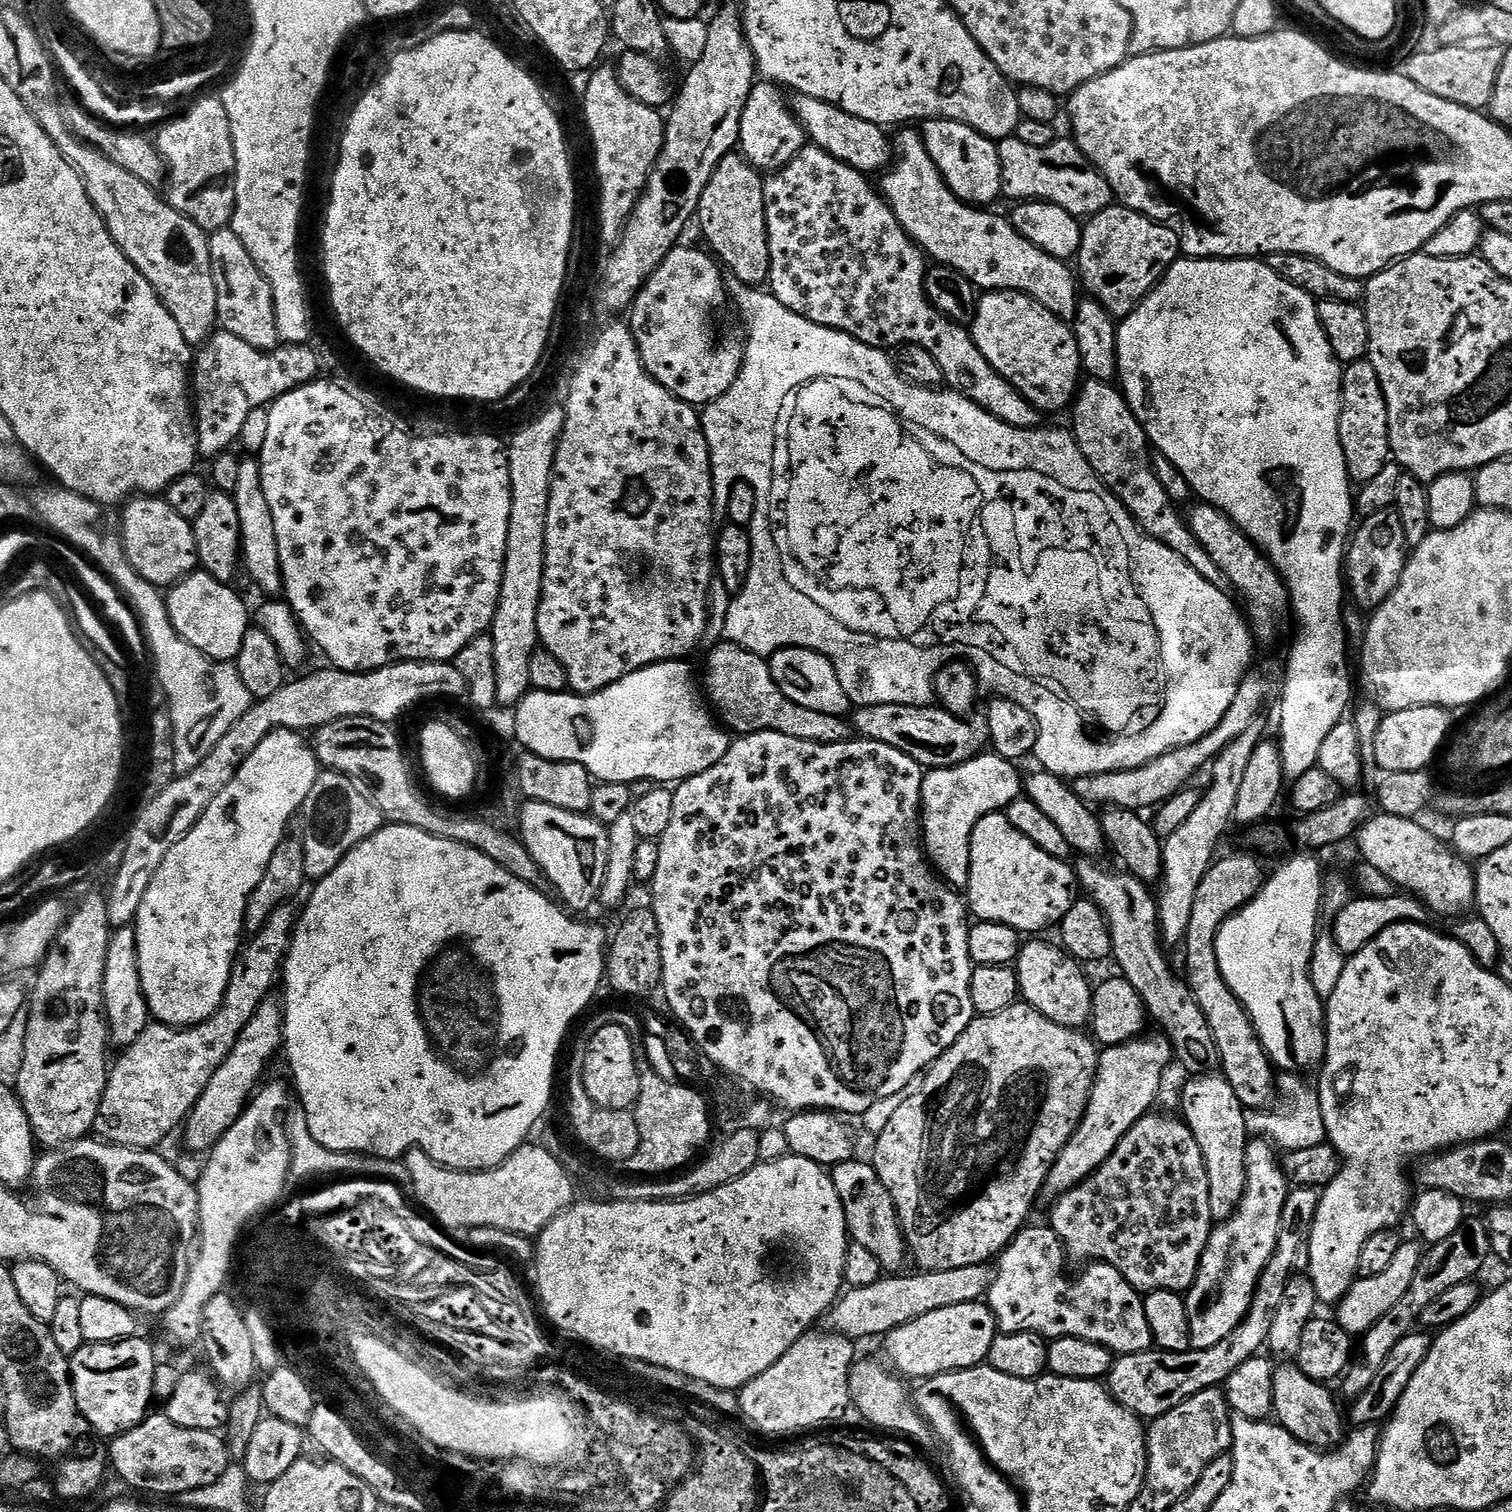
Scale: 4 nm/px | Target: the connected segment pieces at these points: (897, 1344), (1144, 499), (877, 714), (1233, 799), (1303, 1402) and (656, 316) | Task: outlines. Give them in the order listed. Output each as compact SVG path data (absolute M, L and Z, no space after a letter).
M977 1302L946 1306L946 1310L930 1310L930 1314L922 1314L922 1318L914 1318L914 1322L906 1322L889 1332L883 1337L882 1344L888 1355L887 1363L901 1377L923 1382L929 1376L941 1376L943 1372L981 1367L987 1361L996 1335L994 1314L987 1303Z
M1085 379L1076 393L1071 412L1070 431L1076 439L1078 450L1082 450L1097 478L1132 515L1141 532L1152 540L1162 542L1162 546L1170 546L1170 550L1174 550L1178 558L1186 558L1186 562L1190 562L1190 566L1194 566L1194 570L1198 570L1198 574L1202 574L1206 582L1223 585L1225 579L1222 570L1218 570L1218 566L1210 562L1210 554L1206 554L1198 538L1194 538L1182 512L1180 516L1176 509L1179 507L1170 498L1170 494L1162 490L1162 482L1158 482L1152 469L1153 453L1150 451L1148 436L1130 410L1123 391L1107 380Z
M896 703L861 705L853 711L850 722L863 739L902 750L926 770L952 768L979 755L981 748L977 732L962 719L932 707L910 707Z
M1263 715L1256 716L1254 722L1250 722L1250 726L1242 734L1238 734L1234 742L1230 742L1230 746L1226 746L1216 755L1210 765L1212 781L1203 789L1198 806L1194 806L1190 818L1186 818L1186 822L1182 822L1182 826L1178 826L1174 834L1163 837L1164 869L1160 871L1158 881L1158 931L1165 945L1179 945L1187 934L1190 912L1195 904L1195 891L1214 863L1216 847L1219 846L1224 831L1227 830L1228 824L1233 823L1234 806L1238 802L1238 786L1242 786L1246 762L1250 762L1250 754L1254 754L1256 747L1266 739L1264 719Z
M1284 1362L1279 1365L1274 1374L1274 1413L1275 1423L1282 1425L1298 1442L1311 1448L1332 1450L1344 1443L1346 1427L1336 1404L1332 1401L1331 1387L1320 1384L1316 1380L1306 1378L1295 1363Z
M684 247L672 248L670 254L666 254L666 258L654 270L654 274L650 274L650 278L636 295L636 301L632 303L632 317L627 317L626 323L632 329L638 354L650 375L682 402L693 406L707 406L722 398L722 394L726 394L726 390L734 386L740 367L744 365L745 341L716 340L716 324L712 319L715 318L716 311L723 306L724 296L726 300L725 273L721 265L703 247Z

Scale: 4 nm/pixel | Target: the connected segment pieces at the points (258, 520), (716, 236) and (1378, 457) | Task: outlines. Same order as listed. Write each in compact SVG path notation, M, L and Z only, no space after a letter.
M241 459L238 466L238 486L231 492L234 506L238 506L238 522L242 522L240 531L240 551L242 568L248 576L261 588L268 598L276 598L284 591L284 575L282 562L278 558L278 537L274 535L274 514L270 514L270 505L266 502L266 494L262 491L262 470L259 459Z
M729 154L722 158L722 162L718 162L706 190L702 190L702 202L698 213L698 224L700 220L700 228L704 231L705 238L708 239L707 247L714 253L715 259L727 269L732 280L741 280L743 284L749 286L767 285L770 274L764 181L765 177L753 168L743 156Z
M1366 358L1343 369L1340 395L1340 441L1342 454L1346 454L1346 470L1353 485L1370 482L1390 463L1390 438L1388 437L1388 411L1382 394L1382 382L1374 374L1374 366Z

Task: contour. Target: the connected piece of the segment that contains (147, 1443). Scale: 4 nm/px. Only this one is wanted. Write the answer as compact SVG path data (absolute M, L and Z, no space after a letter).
M149 1414L142 1423L134 1426L134 1430L111 1437L107 1449L111 1471L117 1472L136 1491L133 1493L149 1492L152 1495L149 1497L152 1498L164 1498L160 1496L182 1498L190 1490L211 1486L212 1483L218 1482L218 1478L222 1478L230 1463L227 1442L220 1432L186 1430L186 1426L174 1426L174 1422L170 1422L170 1418L163 1414L157 1416Z

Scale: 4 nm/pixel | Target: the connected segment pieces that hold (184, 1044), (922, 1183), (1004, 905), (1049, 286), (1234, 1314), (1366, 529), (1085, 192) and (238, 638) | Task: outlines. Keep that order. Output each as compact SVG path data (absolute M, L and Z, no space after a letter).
M291 903L278 906L257 932L243 941L232 964L232 977L220 1009L210 1019L192 1028L149 1023L132 1045L119 1053L117 1060L115 1057L96 1115L94 1132L99 1139L129 1148L152 1150L175 1128L177 1131L183 1125L246 1022L250 1022L258 1005L271 993L268 991L272 983L275 980L277 983L298 919L297 913L292 913L292 907Z
M1017 1002L1011 1004L1006 1010L1002 1010L993 1016L977 1015L970 1027L965 1028L963 1034L956 1038L954 1043L949 1044L945 1052L940 1053L937 1060L932 1061L931 1068L927 1069L924 1081L922 1082L922 1090L918 1090L918 1094L910 1094L906 1098L906 1102L902 1102L902 1106L898 1106L898 1111L890 1118L890 1122L886 1126L886 1130L882 1130L875 1137L876 1153L870 1156L871 1163L876 1169L878 1178L886 1186L886 1190L890 1194L890 1198L896 1207L896 1213L900 1219L900 1229L904 1231L904 1243L907 1244L911 1259L916 1259L916 1268L925 1272L937 1272L938 1270L958 1270L958 1266L974 1266L975 1264L988 1264L995 1261L1003 1252L1004 1248L1011 1240L1020 1233L1021 1228L1029 1223L1028 1215L1032 1212L1032 1207L1036 1204L1036 1195L1039 1197L1044 1191L1044 1183L1050 1174L1050 1170L1054 1166L1054 1162L1058 1158L1058 1154L1068 1145L1068 1139L1074 1134L1074 1130L1080 1124L1084 1112L1088 1108L1088 1099L1092 1097L1092 1084L1096 1080L1096 1061L1098 1059L1098 1048L1095 1043L1087 1035L1084 1037L1083 1031L1075 1028L1067 1028L1066 1026L1058 1026L1058 1022L1050 1022L1050 1018L1046 1018L1042 1014L1038 1014L1038 1010L1034 1010L1028 1004Z
M1003 811L986 814L986 818L974 826L974 834L970 838L970 882L966 889L966 904L977 921L998 922L1021 934L1040 934L1043 928L1055 929L1066 910L1070 910L1074 899L1072 887L1075 889L1077 884L1071 863L1046 854L1046 850L1038 850L1026 834L1018 834L1018 830L1010 826Z
M908 126L894 136L894 163L890 170L883 173L878 188L884 201L890 206L908 237L923 250L925 257L937 265L958 270L977 290L990 292L1020 292L1024 296L1032 296L1046 310L1050 310L1060 320L1076 319L1078 280L1067 263L1058 258L1050 258L1034 242L1026 242L1018 230L1014 230L1011 219L1007 215L995 216L992 210L981 210L979 207L959 200L948 188L940 171L934 166L934 158L924 145L924 137L915 127Z
M1249 1139L1246 1150L1246 1190L1242 1194L1242 1202L1233 1210L1229 1220L1221 1220L1213 1227L1198 1266L1198 1274L1186 1293L1192 1348L1206 1350L1210 1346L1218 1346L1218 1342L1234 1334L1234 1330L1246 1318L1260 1276L1274 1254L1274 1246L1278 1242L1278 1225L1282 1222L1282 1206L1289 1191L1290 1185L1282 1171L1282 1160L1277 1149L1265 1140Z
M1387 508L1378 514L1363 517L1347 545L1342 569L1351 603L1353 600L1357 604L1353 605L1360 610L1375 610L1385 604L1398 586L1409 559L1410 552L1402 534L1402 518L1398 518L1395 510Z
M1014 138L999 141L1002 178L1000 191L1012 202L1045 200L1060 204L1078 218L1091 218L1113 203L1112 187L1082 154L1075 140L1058 138L1050 146L1026 146Z
M203 570L191 572L184 580L178 581L167 589L168 617L174 630L183 640L190 642L190 646L197 648L204 656L221 662L235 661L238 650L242 650L242 638L246 638L246 630L250 627L250 608L244 605L244 600L235 592L232 584L218 582Z

